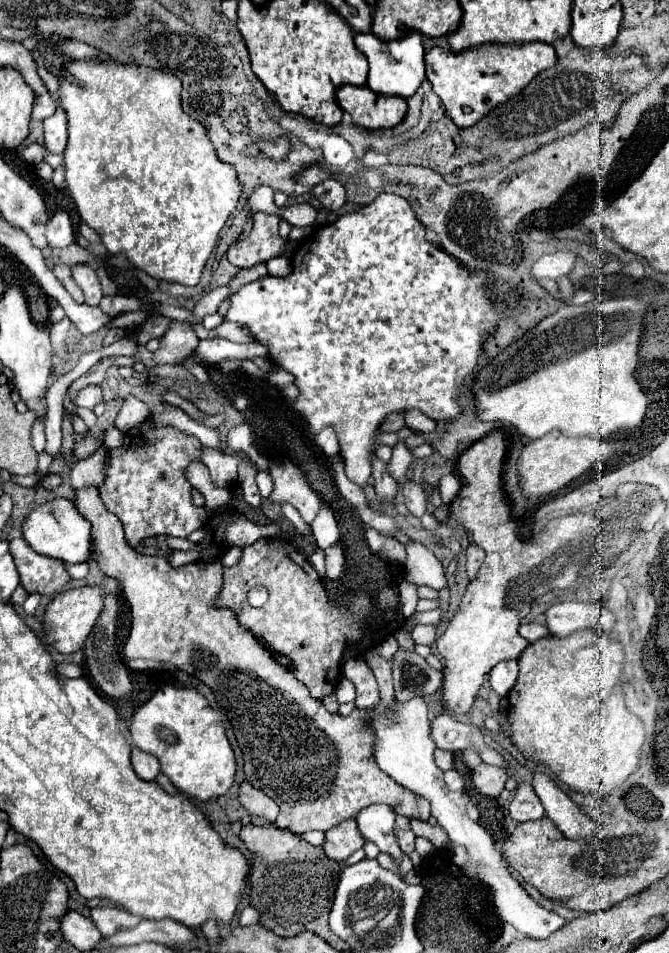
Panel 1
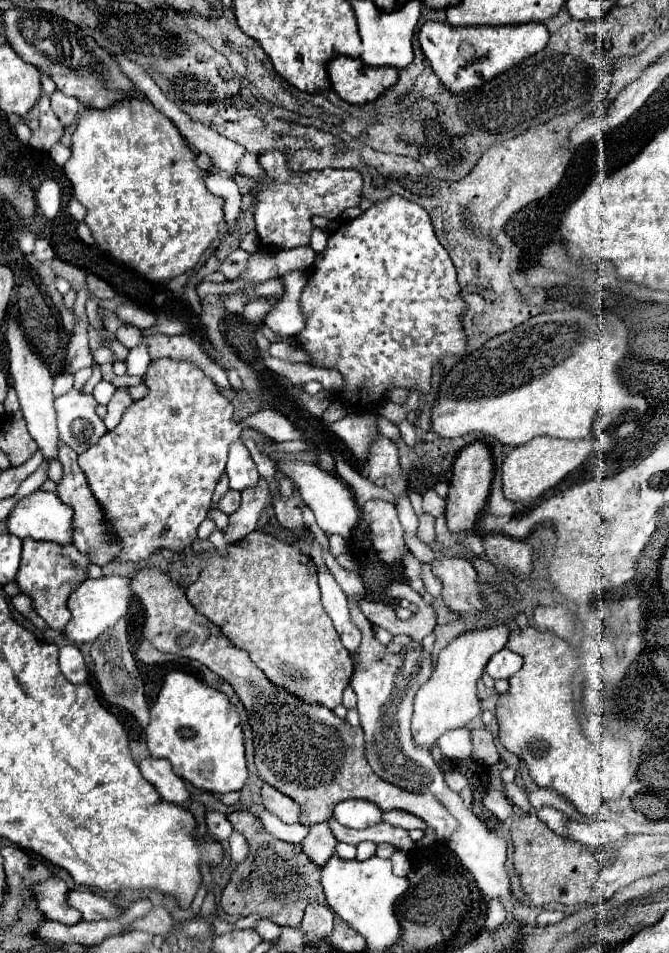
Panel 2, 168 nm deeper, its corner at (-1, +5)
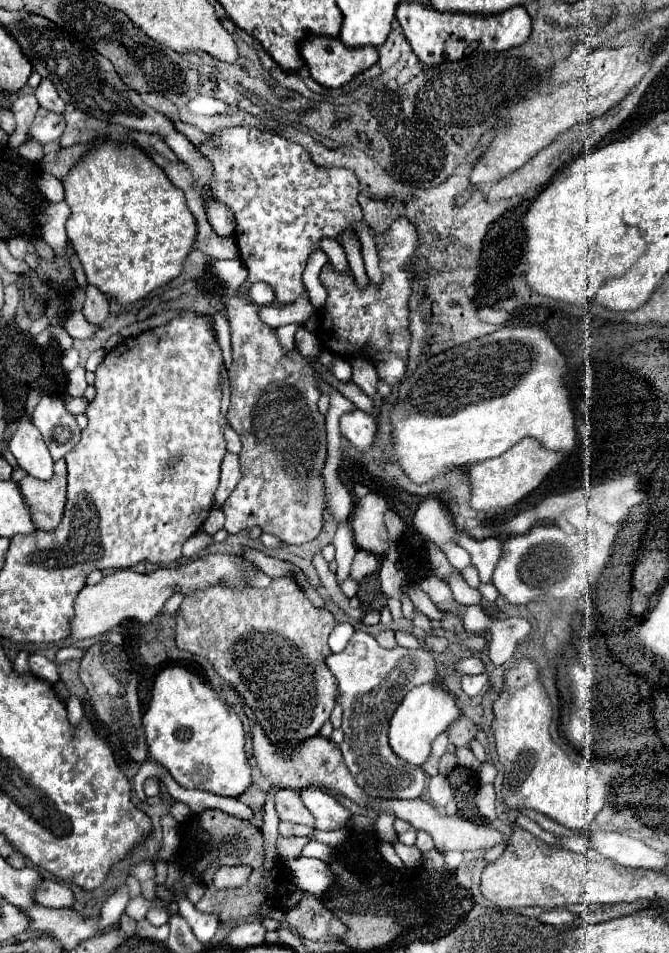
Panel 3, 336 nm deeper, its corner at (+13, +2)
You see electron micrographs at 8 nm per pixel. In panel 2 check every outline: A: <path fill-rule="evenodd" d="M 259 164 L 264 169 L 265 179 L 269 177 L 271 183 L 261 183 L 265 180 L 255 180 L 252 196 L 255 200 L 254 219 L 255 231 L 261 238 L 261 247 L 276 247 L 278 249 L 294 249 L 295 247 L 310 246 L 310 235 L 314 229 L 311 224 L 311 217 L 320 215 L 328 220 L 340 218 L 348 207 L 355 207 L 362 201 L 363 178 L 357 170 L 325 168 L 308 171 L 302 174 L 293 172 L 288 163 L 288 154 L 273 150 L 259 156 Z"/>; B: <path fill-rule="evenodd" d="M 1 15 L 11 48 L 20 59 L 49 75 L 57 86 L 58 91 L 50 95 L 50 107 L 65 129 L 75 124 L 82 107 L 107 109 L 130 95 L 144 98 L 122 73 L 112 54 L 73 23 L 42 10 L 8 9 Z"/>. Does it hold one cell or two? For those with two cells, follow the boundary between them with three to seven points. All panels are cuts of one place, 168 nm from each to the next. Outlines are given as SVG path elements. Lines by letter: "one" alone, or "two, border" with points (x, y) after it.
A: one
B: two, border (58, 91), (61, 90), (65, 94), (74, 96), (81, 107)

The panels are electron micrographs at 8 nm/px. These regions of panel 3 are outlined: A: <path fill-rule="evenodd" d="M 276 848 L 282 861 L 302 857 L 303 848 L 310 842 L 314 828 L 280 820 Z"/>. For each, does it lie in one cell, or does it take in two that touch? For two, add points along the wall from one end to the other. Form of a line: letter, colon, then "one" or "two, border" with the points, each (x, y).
A: two, border (279, 835), (294, 835), (309, 837)

